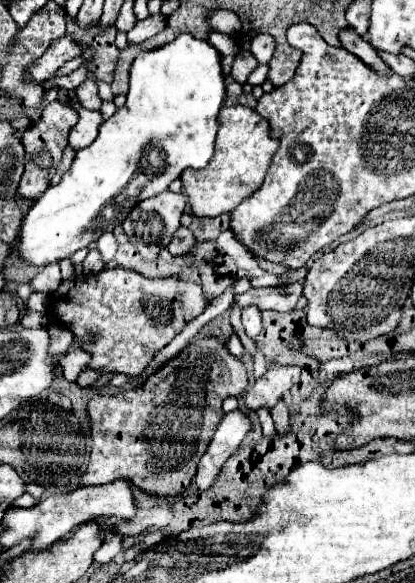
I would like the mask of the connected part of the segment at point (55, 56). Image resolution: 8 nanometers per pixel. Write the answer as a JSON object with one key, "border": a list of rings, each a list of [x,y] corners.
{"border":[[[62,35],[46,49],[46,53],[40,57],[40,61],[30,67],[30,79],[34,79],[36,83],[46,81],[58,67],[62,67],[66,61],[78,57],[82,51],[84,51],[84,45],[80,45],[72,35]]]}

